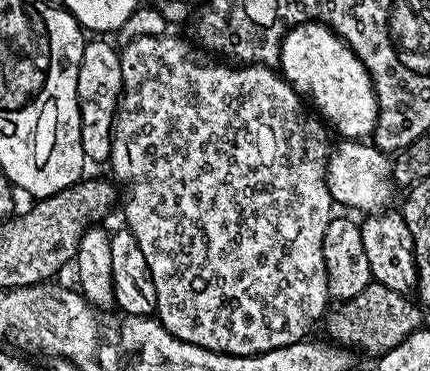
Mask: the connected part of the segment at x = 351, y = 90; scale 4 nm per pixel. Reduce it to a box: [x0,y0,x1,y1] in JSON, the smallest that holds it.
[279,22,377,140]

